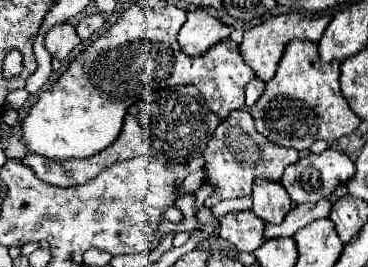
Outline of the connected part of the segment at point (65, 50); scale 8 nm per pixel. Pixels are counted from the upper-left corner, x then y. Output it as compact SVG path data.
M59 23L45 33L45 49L59 61L69 57L69 53L81 43L71 23Z

